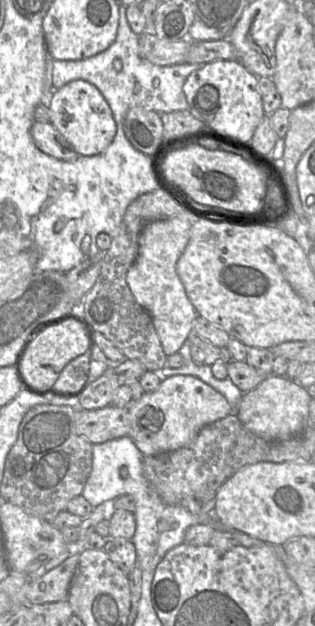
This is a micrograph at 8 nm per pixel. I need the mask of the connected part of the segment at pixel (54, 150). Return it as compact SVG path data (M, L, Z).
M35 121L31 127L31 136L38 149L54 158L72 161L80 156L50 122Z

